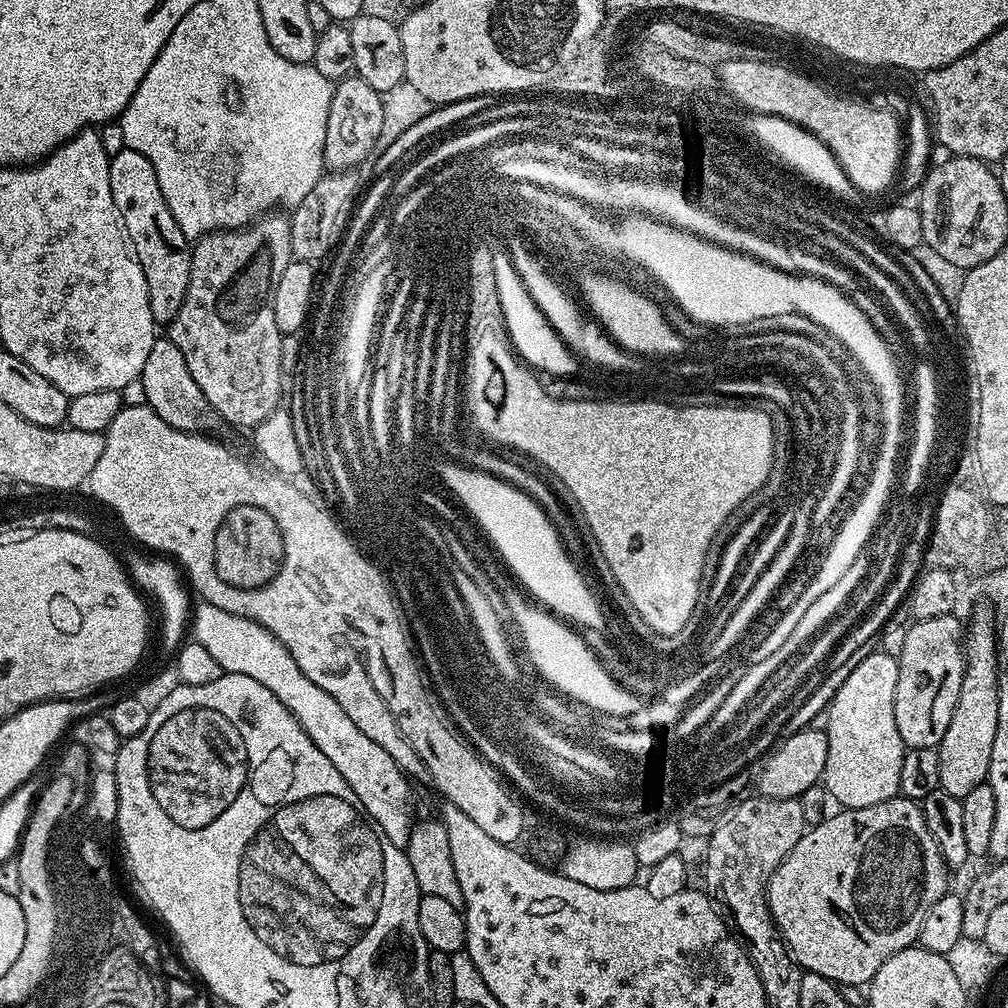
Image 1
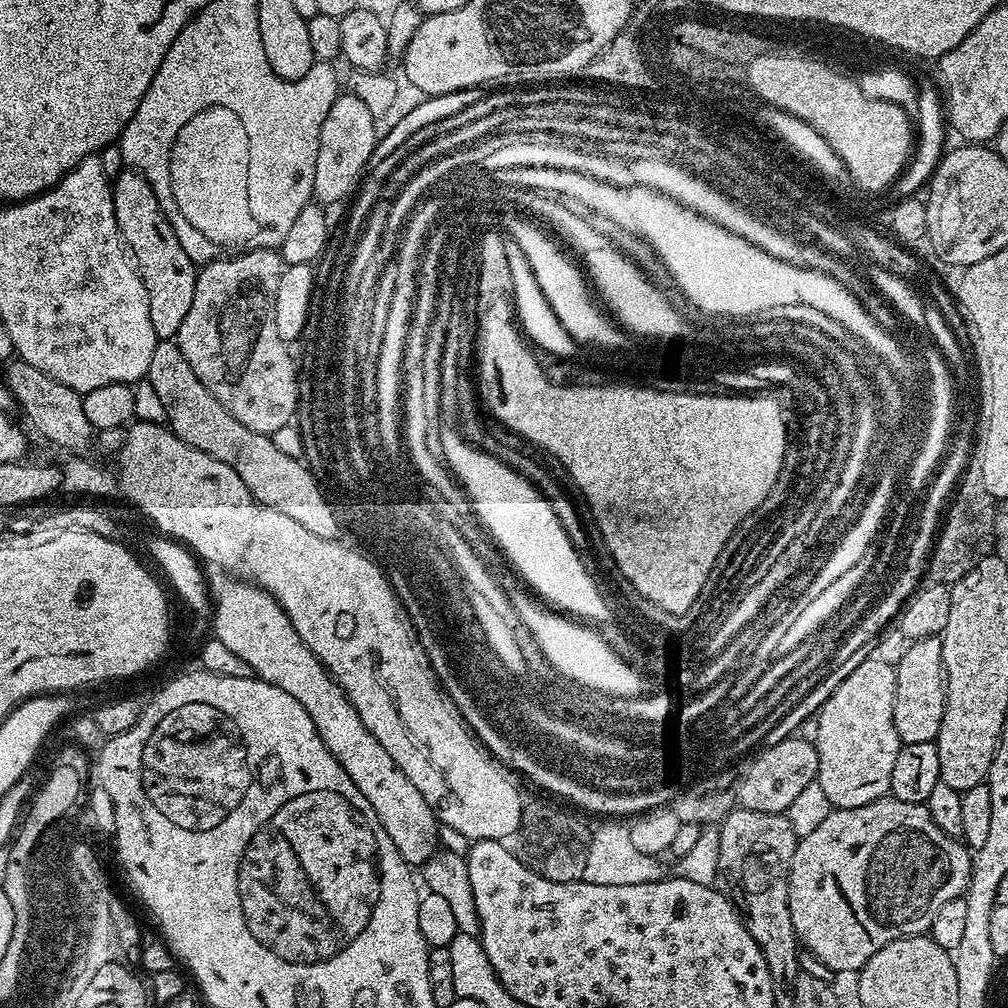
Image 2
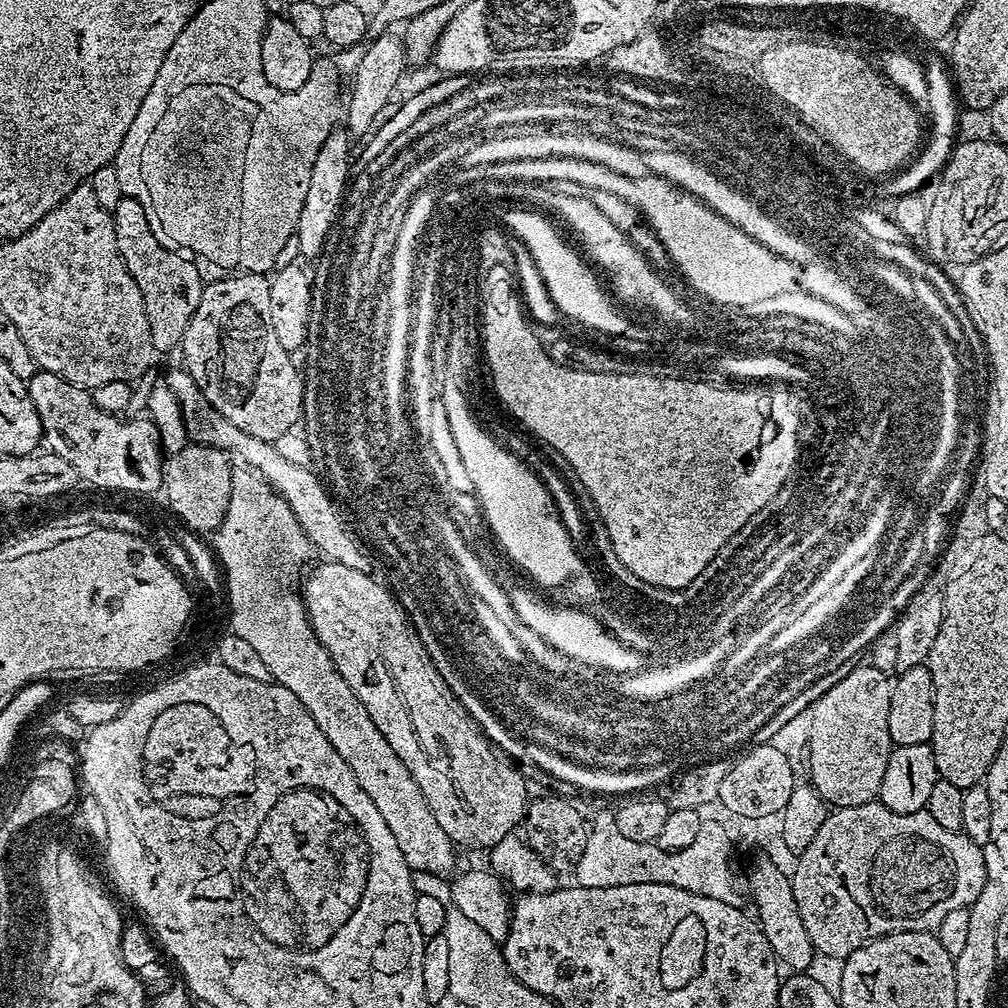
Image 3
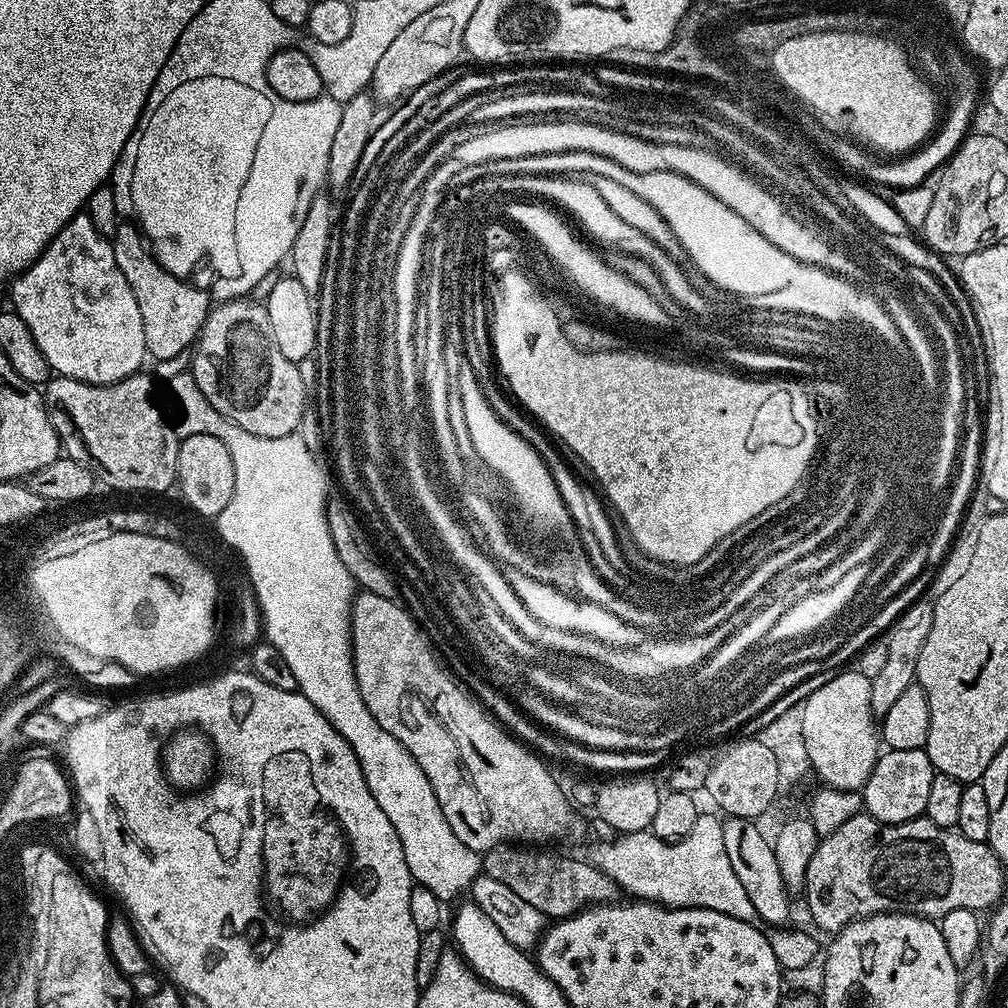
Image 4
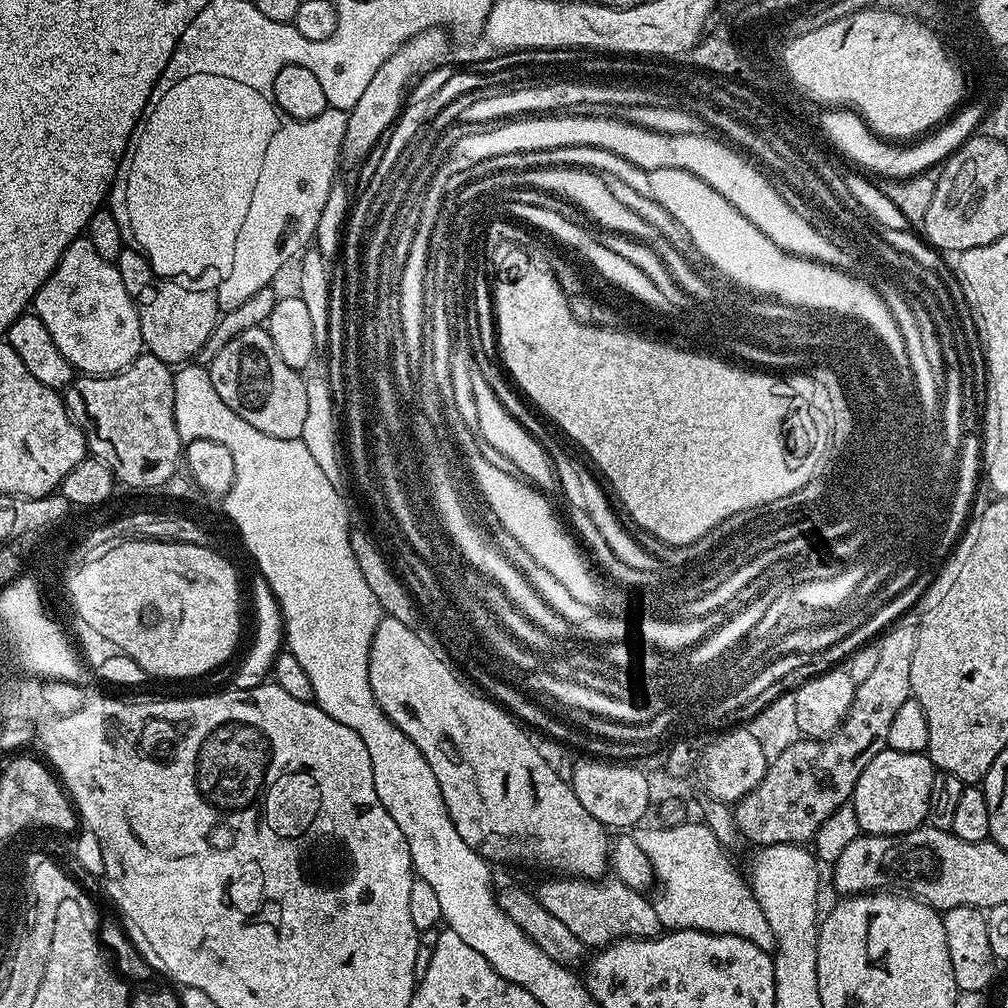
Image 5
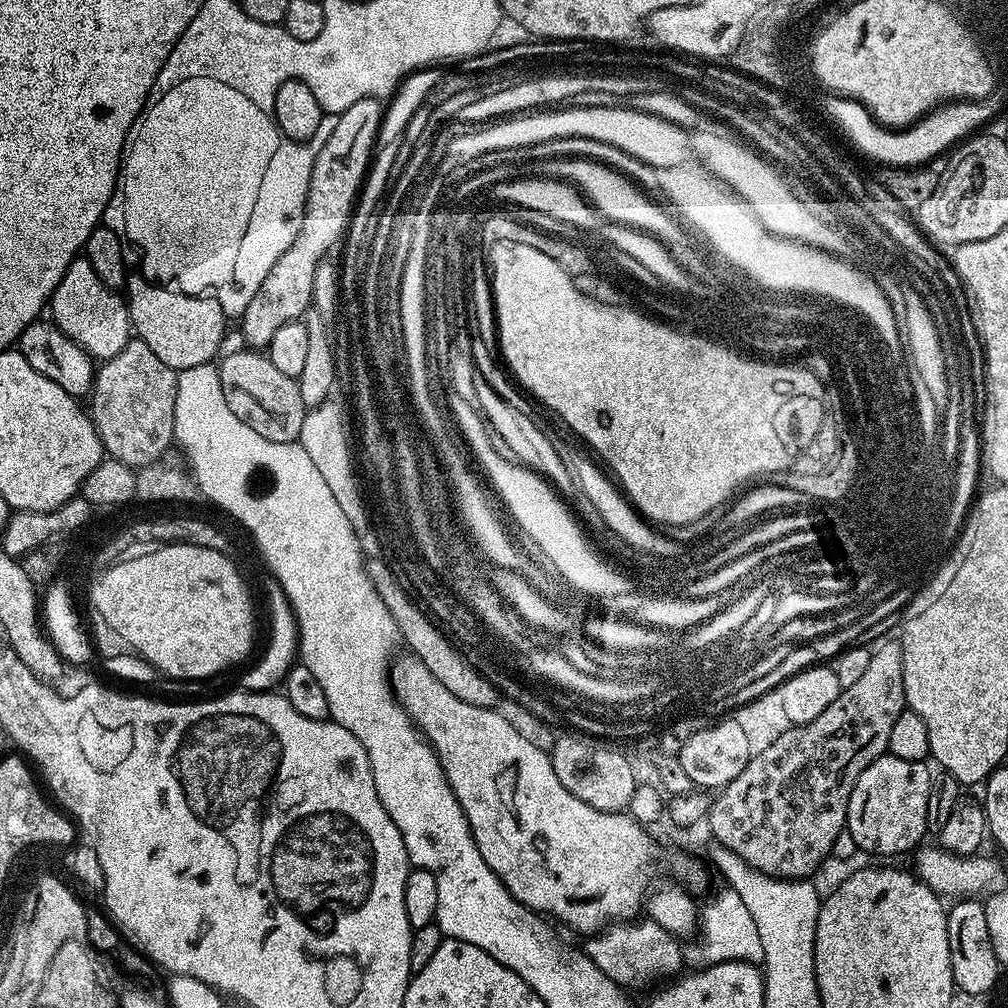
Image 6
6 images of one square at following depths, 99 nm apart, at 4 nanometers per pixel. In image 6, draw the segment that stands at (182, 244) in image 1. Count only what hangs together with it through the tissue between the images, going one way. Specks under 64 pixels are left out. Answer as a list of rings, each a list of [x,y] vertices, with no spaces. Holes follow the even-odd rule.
[[[129,275],[126,280],[126,303],[138,339],[146,342],[154,355],[177,373],[190,370],[190,366],[213,363],[221,355],[220,347],[224,344],[225,306],[206,295],[186,298],[186,294],[170,294],[159,285],[146,282],[143,275],[135,275]]]

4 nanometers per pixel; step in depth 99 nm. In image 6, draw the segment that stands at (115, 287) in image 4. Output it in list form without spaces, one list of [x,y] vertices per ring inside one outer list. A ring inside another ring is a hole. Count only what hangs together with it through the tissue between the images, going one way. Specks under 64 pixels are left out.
[[[77,258],[70,262],[66,274],[62,274],[62,282],[52,291],[50,301],[50,319],[89,356],[103,362],[114,358],[122,346],[133,335],[132,319],[128,316],[125,297],[119,291],[104,285],[102,278],[90,266],[90,262]]]

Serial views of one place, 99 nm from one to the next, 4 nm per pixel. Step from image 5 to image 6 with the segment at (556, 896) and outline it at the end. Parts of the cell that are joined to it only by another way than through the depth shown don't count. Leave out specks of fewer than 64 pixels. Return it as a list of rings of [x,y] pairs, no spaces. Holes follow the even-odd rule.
[[[647,918],[613,922],[607,928],[589,935],[587,940],[586,955],[592,959],[592,964],[598,966],[598,970],[602,970],[606,978],[628,990],[632,990],[635,984],[650,983],[655,976],[675,977],[684,964],[684,956],[680,953],[681,941],[662,930],[658,922]]]

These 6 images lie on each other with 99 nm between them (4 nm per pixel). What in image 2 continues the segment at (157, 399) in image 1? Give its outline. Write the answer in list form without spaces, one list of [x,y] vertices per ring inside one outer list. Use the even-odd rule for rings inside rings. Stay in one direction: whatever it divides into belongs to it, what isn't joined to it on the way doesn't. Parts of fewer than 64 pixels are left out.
[[[175,339],[156,341],[154,354],[150,354],[146,378],[162,402],[164,418],[171,432],[194,450],[210,454],[218,462],[230,466],[230,470],[234,470],[234,474],[244,480],[244,485],[259,504],[294,518],[300,510],[294,506],[294,488],[296,502],[308,500],[318,504],[325,495],[322,488],[316,485],[317,477],[303,459],[295,460],[288,454],[282,454],[282,450],[274,446],[271,435],[242,426],[242,422],[238,422],[238,418],[234,418],[234,414],[230,414],[230,410],[226,410],[226,406],[222,406],[222,402],[218,402],[218,398],[214,398],[206,386],[202,386],[198,374],[190,370],[190,362],[186,362]],[[304,494],[310,498],[304,498]]]

